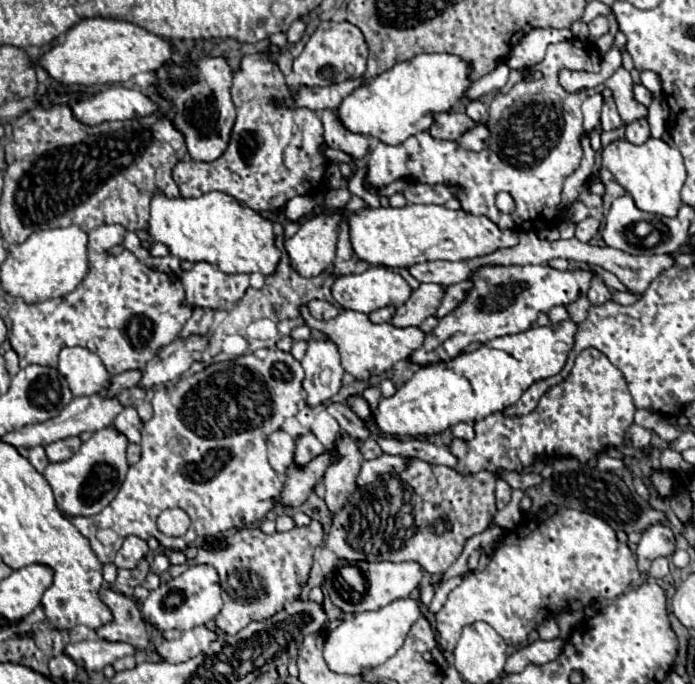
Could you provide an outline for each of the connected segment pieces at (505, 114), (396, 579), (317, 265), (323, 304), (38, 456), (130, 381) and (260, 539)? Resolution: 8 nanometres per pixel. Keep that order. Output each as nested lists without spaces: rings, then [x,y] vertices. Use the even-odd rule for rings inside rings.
[[[570,39],[570,41],[562,41],[562,43],[554,43],[548,47],[546,57],[542,61],[542,65],[538,65],[538,69],[542,71],[542,79],[538,81],[520,81],[516,83],[506,95],[498,93],[490,105],[490,119],[488,119],[488,129],[490,129],[490,145],[488,149],[476,153],[476,151],[468,151],[462,145],[458,145],[456,141],[440,141],[434,139],[430,133],[418,133],[410,139],[406,139],[402,145],[386,145],[386,143],[378,143],[368,159],[368,173],[364,177],[364,187],[370,193],[376,193],[380,187],[390,185],[396,179],[408,179],[408,181],[418,181],[418,183],[450,183],[450,185],[460,185],[462,193],[458,195],[462,209],[474,215],[486,215],[488,219],[492,219],[500,229],[514,229],[514,231],[540,231],[540,229],[548,229],[548,227],[556,227],[558,225],[558,211],[556,207],[560,205],[560,193],[562,193],[562,185],[564,179],[568,175],[572,175],[578,167],[580,167],[580,159],[582,159],[582,145],[580,145],[580,137],[582,137],[582,111],[580,105],[586,97],[600,93],[604,89],[614,91],[614,101],[618,107],[618,113],[622,115],[622,123],[628,125],[632,121],[644,119],[648,109],[644,105],[640,105],[634,99],[632,93],[632,77],[630,73],[620,67],[610,79],[606,79],[606,83],[598,85],[596,89],[590,91],[580,91],[580,93],[566,93],[560,85],[558,85],[558,71],[560,69],[576,69],[576,71],[592,71],[598,73],[600,71],[600,53],[598,49],[590,43],[590,41],[580,41],[580,39]],[[500,191],[508,191],[512,195],[512,199],[516,201],[516,209],[510,215],[504,215],[496,209],[494,199],[496,193]]]
[[[358,561],[354,563],[364,579],[364,593],[360,593],[360,599],[332,599],[332,603],[336,607],[340,607],[346,613],[364,613],[364,611],[378,611],[386,605],[390,605],[392,601],[398,599],[408,599],[410,593],[420,585],[422,579],[422,569],[418,563],[408,561],[408,563],[390,563],[390,561],[382,561],[382,563],[368,563],[368,561]]]
[[[338,211],[318,213],[302,223],[294,237],[286,239],[284,247],[298,273],[304,277],[316,277],[332,265],[336,257],[340,219]]]
[[[314,299],[314,301],[308,303],[308,309],[310,309],[310,315],[314,319],[334,319],[338,315],[338,309],[332,303],[328,303],[328,301]]]
[[[34,447],[34,449],[30,449],[30,455],[28,455],[28,461],[30,461],[32,465],[34,465],[34,469],[36,469],[38,473],[44,473],[46,465],[50,463],[42,447]]]
[[[134,371],[134,373],[120,373],[120,375],[114,375],[112,381],[110,381],[110,389],[108,389],[108,397],[118,397],[124,389],[130,389],[138,383],[138,377],[140,377],[140,371]]]
[[[318,521],[306,527],[294,527],[286,533],[266,535],[258,527],[238,529],[234,535],[224,539],[224,547],[198,547],[198,555],[184,565],[170,565],[172,577],[182,575],[194,565],[212,565],[220,575],[224,607],[214,619],[216,627],[226,635],[236,635],[248,625],[248,621],[264,621],[284,609],[286,603],[294,601],[304,585],[308,583],[312,569],[312,555],[316,543],[322,543],[324,531]]]

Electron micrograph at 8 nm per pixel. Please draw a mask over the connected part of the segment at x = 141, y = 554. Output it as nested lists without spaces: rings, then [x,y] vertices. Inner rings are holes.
[[[126,537],[124,545],[116,553],[114,565],[120,567],[120,569],[134,569],[138,565],[138,561],[144,559],[146,555],[148,555],[146,541],[138,539],[138,537]]]

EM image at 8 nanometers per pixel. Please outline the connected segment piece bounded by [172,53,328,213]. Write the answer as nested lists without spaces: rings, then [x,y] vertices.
[[[260,53],[242,57],[230,91],[238,117],[228,149],[218,161],[180,161],[174,167],[172,175],[182,197],[202,197],[210,191],[222,191],[262,213],[280,209],[294,195],[306,195],[318,187],[328,167],[328,159],[318,149],[324,143],[322,123],[310,109],[286,109],[278,105],[290,93],[278,65]]]

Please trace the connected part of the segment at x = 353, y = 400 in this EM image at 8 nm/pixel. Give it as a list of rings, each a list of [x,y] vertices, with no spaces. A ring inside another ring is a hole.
[[[350,397],[346,403],[348,403],[348,407],[350,407],[354,413],[358,413],[362,419],[368,419],[370,409],[368,409],[368,403],[366,403],[362,397]]]

